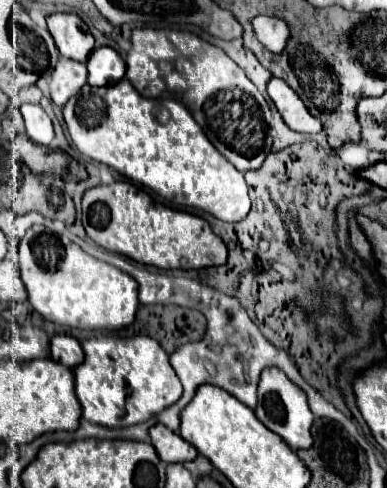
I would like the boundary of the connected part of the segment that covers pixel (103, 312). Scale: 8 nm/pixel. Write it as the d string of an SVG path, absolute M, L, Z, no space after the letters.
M32 226L20 240L20 264L28 300L46 320L92 330L118 330L134 322L138 282L126 272L92 258L66 236L56 236L44 226Z

